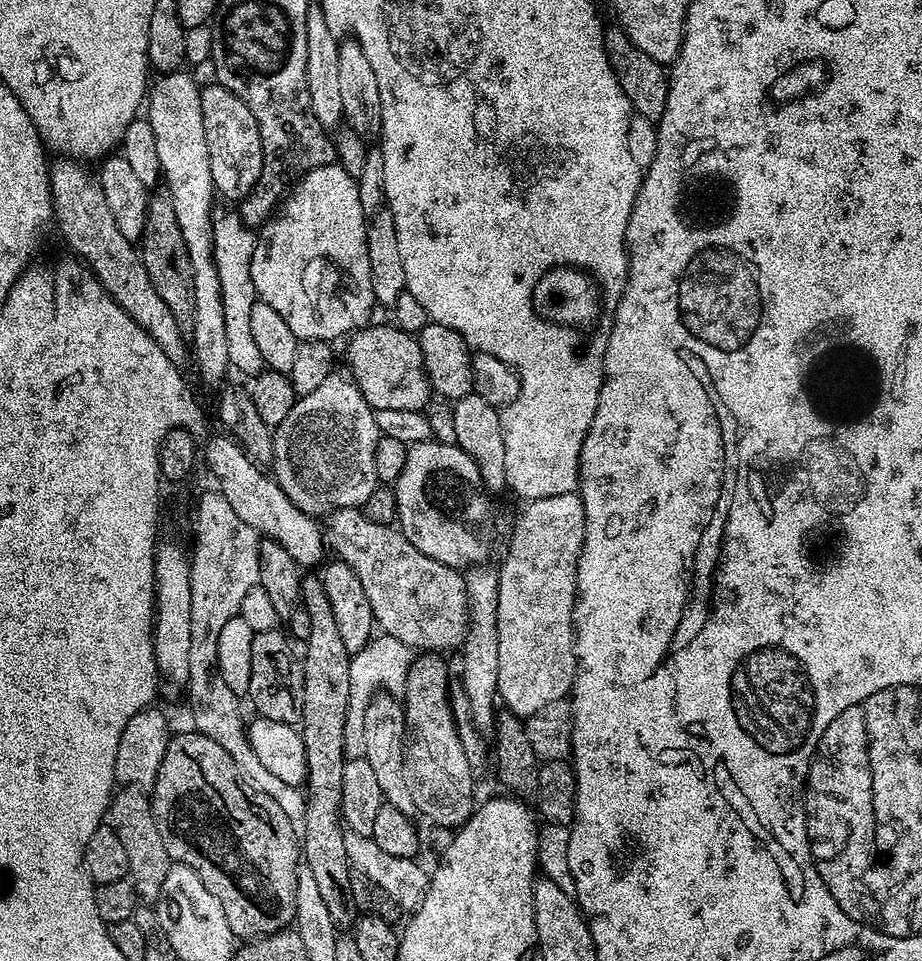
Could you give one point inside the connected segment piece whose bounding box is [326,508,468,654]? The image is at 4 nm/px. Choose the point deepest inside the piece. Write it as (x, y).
(423, 603)

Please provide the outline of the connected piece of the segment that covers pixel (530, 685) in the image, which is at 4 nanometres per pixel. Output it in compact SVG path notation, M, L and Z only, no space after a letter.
M579 491L554 498L529 500L512 528L504 561L498 564L499 703L521 718L538 714L542 706L565 699L576 677L576 571L584 545L584 507Z

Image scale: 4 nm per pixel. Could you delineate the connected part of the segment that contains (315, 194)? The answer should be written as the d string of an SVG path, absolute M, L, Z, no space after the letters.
M337 162L310 170L292 185L282 203L259 229L256 245L251 245L250 278L259 303L282 314L286 326L294 330L299 341L335 342L339 336L359 332L373 319L372 308L377 307L374 282L370 278L370 254L366 250L367 233L368 220L359 201L357 179Z

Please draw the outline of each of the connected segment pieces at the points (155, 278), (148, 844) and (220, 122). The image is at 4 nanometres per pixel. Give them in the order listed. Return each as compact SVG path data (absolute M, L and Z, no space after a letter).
M153 195L149 199L146 226L138 241L138 251L146 266L146 274L150 274L150 282L154 282L154 290L158 290L159 297L166 302L178 326L190 330L194 326L194 270L190 266L190 254L186 254L186 242L182 242L182 230L178 230L174 206L170 206L168 195Z
M121 787L119 791L113 795L112 803L108 805L106 820L118 834L118 838L122 841L123 848L126 849L126 859L130 861L128 875L133 886L136 888L136 895L141 901L154 902L152 900L158 899L164 892L164 882L170 867L170 861L166 846L162 842L162 834L158 834L158 822L154 822L154 810L152 809L149 793L138 788Z
M215 82L201 87L202 126L206 126L206 146L210 150L210 174L221 197L229 196L233 202L247 197L262 174L262 138L258 134L258 122L250 114L250 106L238 98L229 88Z

